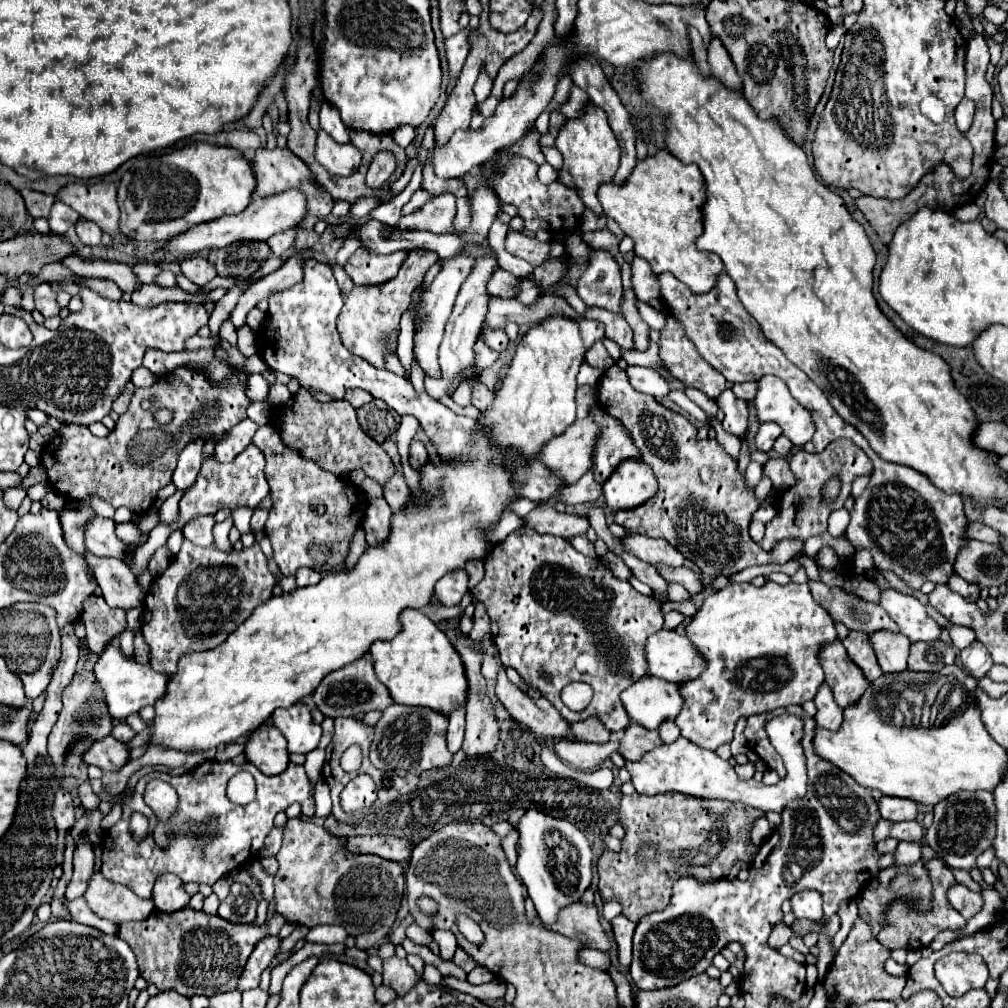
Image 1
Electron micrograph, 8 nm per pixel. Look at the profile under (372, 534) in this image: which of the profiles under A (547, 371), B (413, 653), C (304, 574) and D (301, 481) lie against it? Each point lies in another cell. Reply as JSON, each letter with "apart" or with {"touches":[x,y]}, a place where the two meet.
{"A":{"touches":[388,537]},"B":"apart","C":"apart","D":{"touches":[363,514]}}

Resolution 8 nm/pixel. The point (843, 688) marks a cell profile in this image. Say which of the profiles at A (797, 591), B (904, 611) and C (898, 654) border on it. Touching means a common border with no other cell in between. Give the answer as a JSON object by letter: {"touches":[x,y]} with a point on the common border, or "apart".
{"A":{"touches":[818,659]},"B":"apart","C":"apart"}

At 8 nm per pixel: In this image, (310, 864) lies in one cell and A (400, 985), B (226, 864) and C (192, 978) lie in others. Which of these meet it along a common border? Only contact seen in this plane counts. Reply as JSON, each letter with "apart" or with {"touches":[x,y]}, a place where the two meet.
{"A":"apart","B":{"touches":[307,817]},"C":{"touches":[282,916]}}

